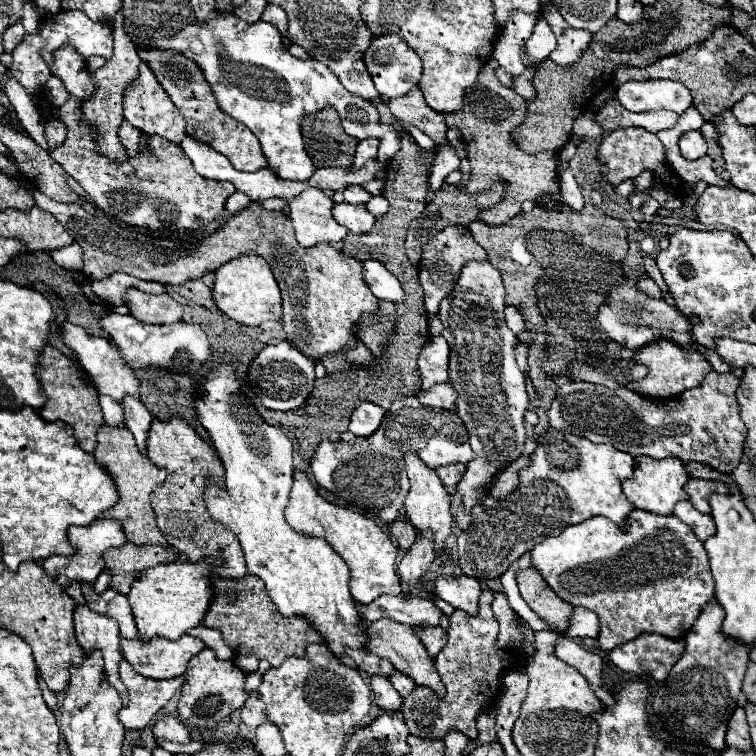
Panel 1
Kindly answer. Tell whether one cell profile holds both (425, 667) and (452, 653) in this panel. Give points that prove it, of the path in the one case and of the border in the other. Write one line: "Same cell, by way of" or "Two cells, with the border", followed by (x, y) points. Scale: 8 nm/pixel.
Two cells, with the border (444, 689), (444, 684), (442, 678), (440, 677), (440, 674), (438, 673), (438, 668), (435, 666), (434, 658)

